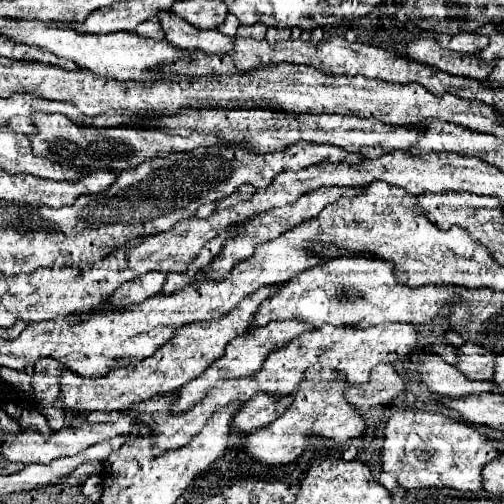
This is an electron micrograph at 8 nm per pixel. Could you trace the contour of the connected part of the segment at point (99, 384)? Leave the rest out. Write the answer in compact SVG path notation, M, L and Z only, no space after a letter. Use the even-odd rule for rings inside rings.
M266 285L260 287L256 293L252 293L248 299L244 299L232 313L228 313L222 319L209 321L195 321L190 325L184 325L176 331L176 335L168 341L168 345L162 345L152 357L146 357L144 361L136 361L130 365L116 365L116 369L110 369L108 373L100 377L80 377L80 375L66 375L66 381L60 381L60 393L68 407L84 411L124 411L132 407L134 403L152 399L156 395L168 395L174 393L184 383L192 381L194 377L200 377L216 357L222 357L224 347L230 339L240 337L240 333L250 331L252 317L256 315L256 309L260 307L260 301L266 301L276 293L280 285Z

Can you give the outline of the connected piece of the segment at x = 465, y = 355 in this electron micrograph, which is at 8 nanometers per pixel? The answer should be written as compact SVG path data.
M470 343L462 345L458 353L462 355L462 359L456 365L460 365L460 371L466 377L472 377L478 381L492 381L496 357L500 353L488 353L488 349L484 349L482 345L470 345Z

